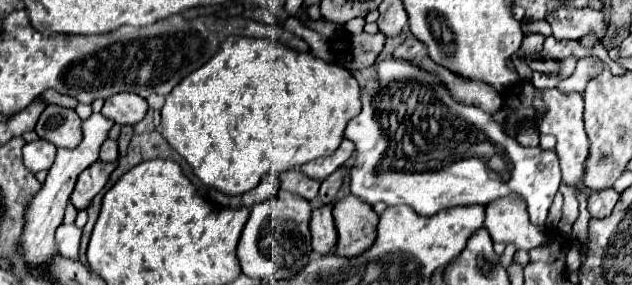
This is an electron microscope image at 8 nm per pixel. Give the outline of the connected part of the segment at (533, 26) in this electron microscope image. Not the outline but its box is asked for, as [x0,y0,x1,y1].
[521,19,550,37]

